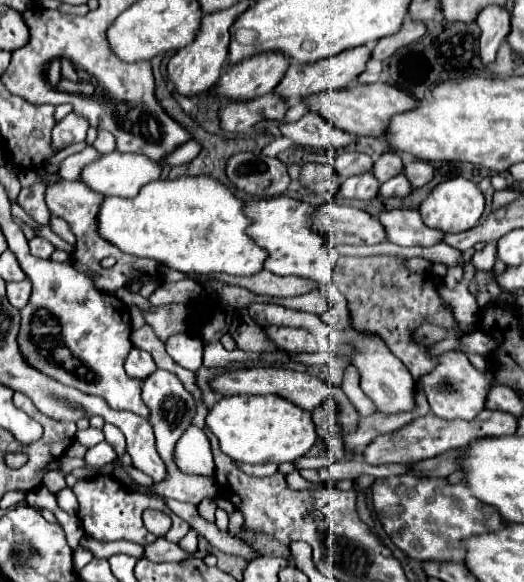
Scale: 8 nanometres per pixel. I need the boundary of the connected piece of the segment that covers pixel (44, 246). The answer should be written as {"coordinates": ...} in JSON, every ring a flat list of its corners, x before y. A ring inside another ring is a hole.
{"coordinates":[[39,236,29,240,29,248,31,248,31,254,37,258,49,258,55,252,55,246,51,242,47,242,45,238,39,238]]}

